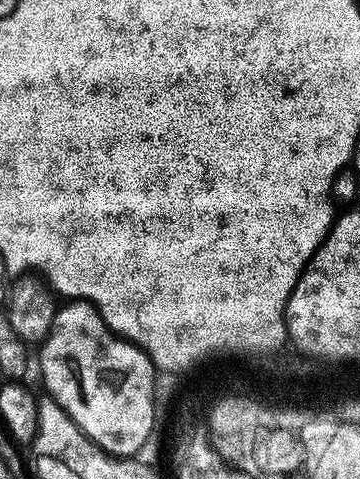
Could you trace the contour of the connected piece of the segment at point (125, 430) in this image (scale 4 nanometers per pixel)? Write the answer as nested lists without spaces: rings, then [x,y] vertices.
[[[69,300],[56,311],[50,332],[46,335],[43,342],[40,343],[41,349],[41,378],[45,381],[48,397],[58,402],[59,405],[75,420],[77,427],[97,445],[100,450],[105,450],[108,454],[119,458],[131,458],[140,455],[140,450],[144,448],[145,441],[153,434],[153,421],[157,418],[157,410],[153,407],[153,398],[155,402],[155,367],[153,361],[138,348],[134,342],[128,342],[127,339],[113,333],[113,329],[101,319],[101,313],[97,311],[96,306],[91,302],[84,300]]]

